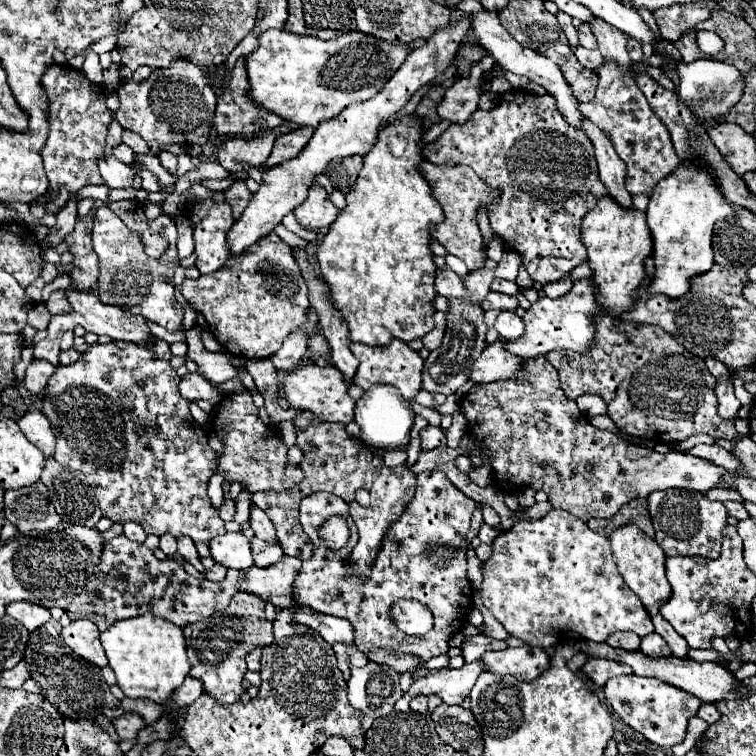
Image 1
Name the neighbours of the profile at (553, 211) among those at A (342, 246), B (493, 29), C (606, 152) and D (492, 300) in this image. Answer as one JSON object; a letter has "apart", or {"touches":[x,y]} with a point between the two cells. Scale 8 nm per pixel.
{"A":{"touches":[421,151]},"B":{"touches":[562,115]},"C":{"touches":[596,161]},"D":"apart"}

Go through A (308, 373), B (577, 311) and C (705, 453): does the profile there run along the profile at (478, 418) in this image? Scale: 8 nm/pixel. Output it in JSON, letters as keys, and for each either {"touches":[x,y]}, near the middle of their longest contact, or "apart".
{"A":"apart","B":{"touches":[535,355]},"C":{"touches":[707,461]}}

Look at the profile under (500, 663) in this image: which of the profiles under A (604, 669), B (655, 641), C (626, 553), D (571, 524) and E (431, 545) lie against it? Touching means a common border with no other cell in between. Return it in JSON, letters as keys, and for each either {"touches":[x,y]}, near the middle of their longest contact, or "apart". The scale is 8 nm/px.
{"A":"apart","B":"apart","C":"apart","D":{"touches":[533,646]},"E":"apart"}

